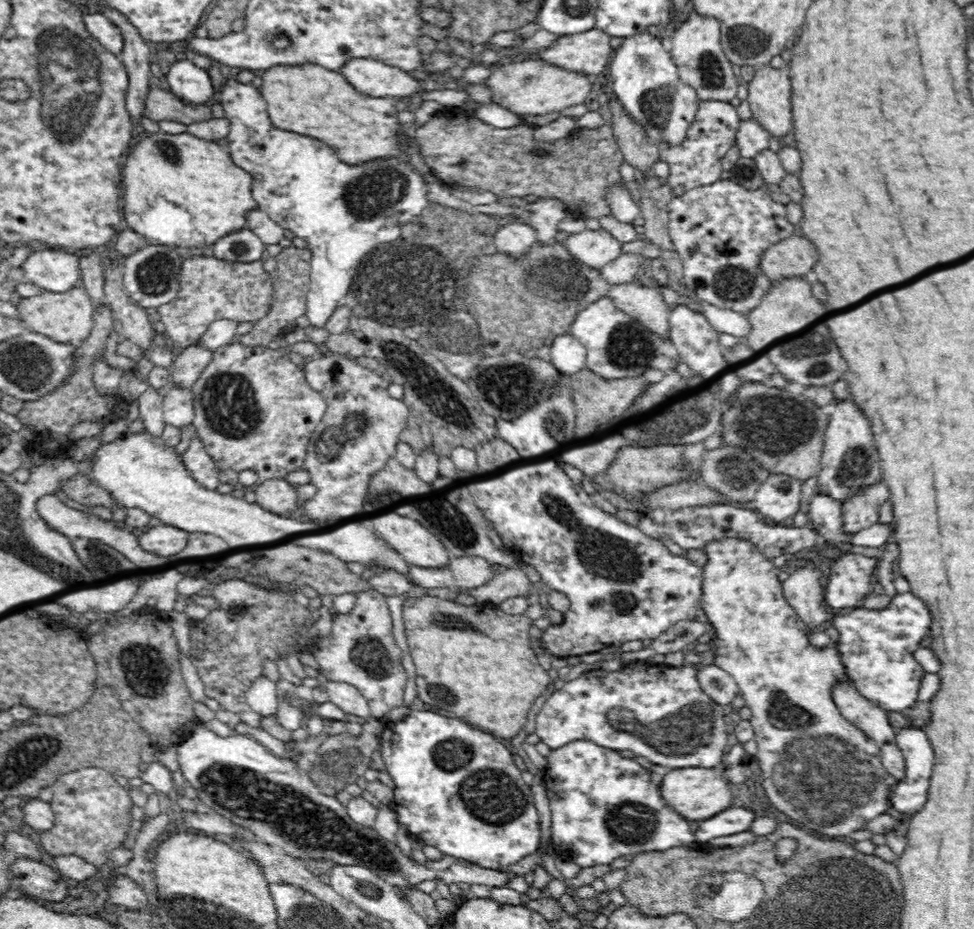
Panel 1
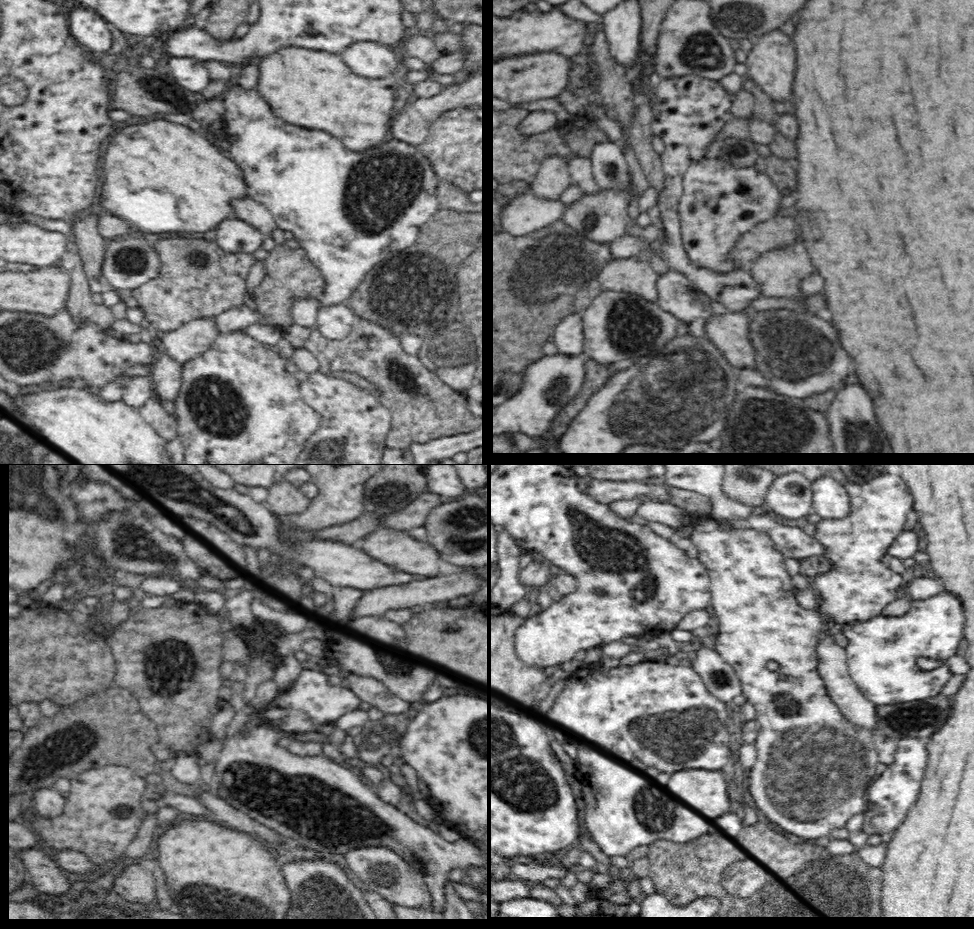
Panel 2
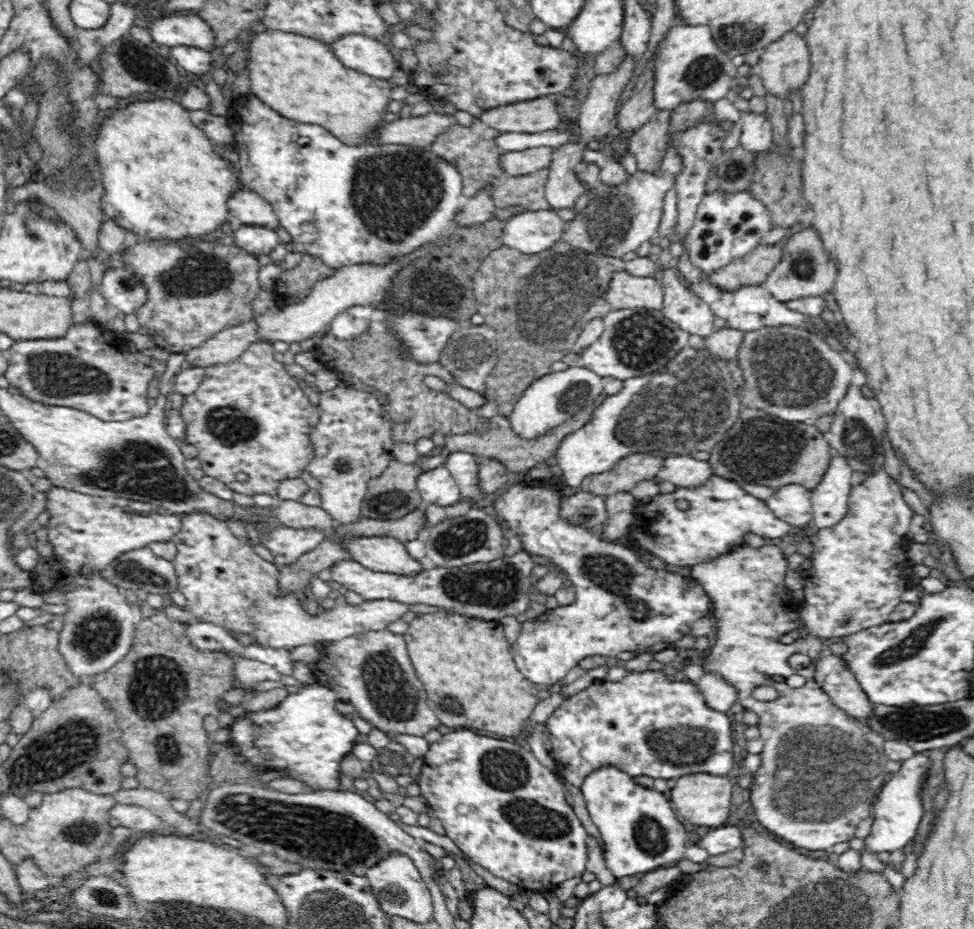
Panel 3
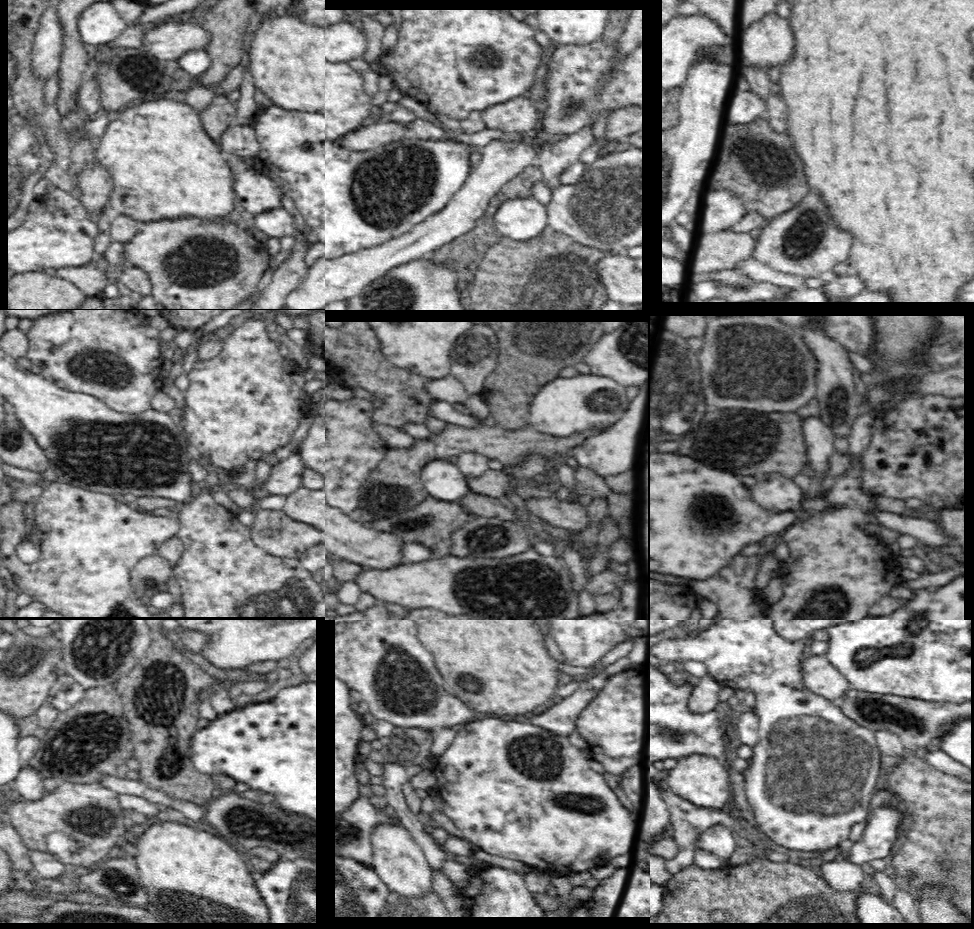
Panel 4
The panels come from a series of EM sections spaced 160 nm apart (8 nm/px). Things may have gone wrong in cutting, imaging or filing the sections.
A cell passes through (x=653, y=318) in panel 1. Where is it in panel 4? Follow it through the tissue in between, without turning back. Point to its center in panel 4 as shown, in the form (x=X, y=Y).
(x=626, y=285)

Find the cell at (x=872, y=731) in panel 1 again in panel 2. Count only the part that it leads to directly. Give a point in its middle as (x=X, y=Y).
(x=833, y=667)

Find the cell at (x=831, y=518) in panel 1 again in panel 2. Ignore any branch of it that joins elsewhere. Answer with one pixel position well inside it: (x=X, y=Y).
(x=831, y=501)

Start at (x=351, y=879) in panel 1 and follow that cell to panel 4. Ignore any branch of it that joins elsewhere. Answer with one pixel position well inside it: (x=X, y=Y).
(x=399, y=859)

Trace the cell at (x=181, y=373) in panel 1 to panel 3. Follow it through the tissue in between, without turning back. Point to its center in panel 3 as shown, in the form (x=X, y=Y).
(x=225, y=347)

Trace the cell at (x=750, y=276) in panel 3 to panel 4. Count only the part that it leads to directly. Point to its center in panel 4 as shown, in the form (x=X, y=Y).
(x=720, y=252)

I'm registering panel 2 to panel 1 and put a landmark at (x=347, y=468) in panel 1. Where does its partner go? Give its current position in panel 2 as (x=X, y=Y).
(x=349, y=470)

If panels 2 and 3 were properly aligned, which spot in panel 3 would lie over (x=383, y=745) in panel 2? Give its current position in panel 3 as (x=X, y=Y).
(x=385, y=773)

